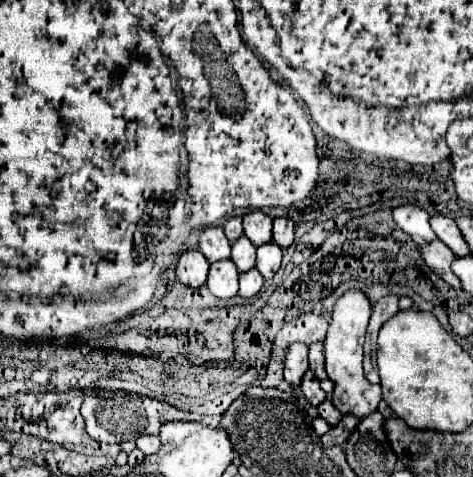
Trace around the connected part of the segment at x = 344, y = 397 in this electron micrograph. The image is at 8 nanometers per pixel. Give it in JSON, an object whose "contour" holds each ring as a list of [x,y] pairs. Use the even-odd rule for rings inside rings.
{"contour":[[[346,291],[334,307],[332,321],[328,327],[328,335],[324,341],[324,355],[326,355],[326,373],[328,379],[334,383],[332,391],[332,403],[342,415],[356,415],[358,419],[368,417],[378,409],[378,403],[382,401],[380,385],[372,385],[362,371],[362,359],[364,359],[364,333],[368,327],[368,319],[372,313],[372,305],[366,299],[362,291]]]}

